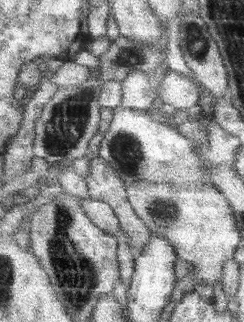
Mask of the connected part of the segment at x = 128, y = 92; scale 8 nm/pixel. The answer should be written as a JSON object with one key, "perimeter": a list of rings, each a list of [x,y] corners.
{"perimeter":[[[143,70],[131,72],[127,79],[122,81],[123,102],[122,106],[135,109],[150,111],[158,97],[156,86],[149,74]]]}

